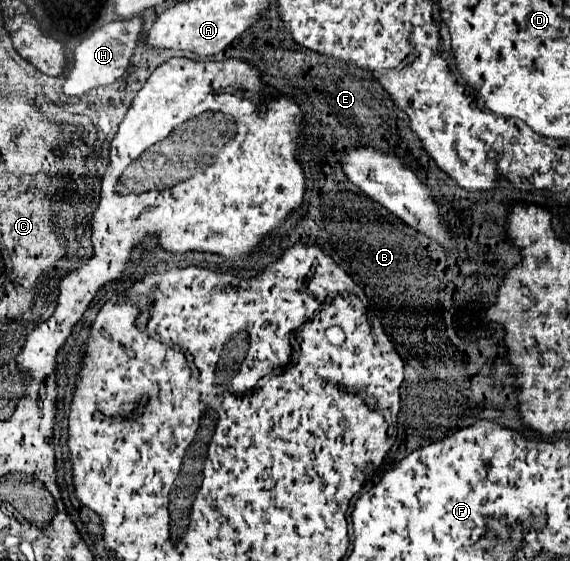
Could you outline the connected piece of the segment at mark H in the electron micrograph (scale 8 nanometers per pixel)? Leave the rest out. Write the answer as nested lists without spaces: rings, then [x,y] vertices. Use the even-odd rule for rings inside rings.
[[[132,17],[128,21],[112,21],[112,23],[96,29],[88,39],[84,39],[74,49],[72,65],[66,73],[62,93],[76,97],[76,95],[86,93],[88,89],[94,89],[94,87],[100,87],[100,85],[110,85],[118,77],[122,77],[126,73],[130,57],[132,57],[132,53],[138,45],[140,27],[142,27],[142,21],[138,17]]]

